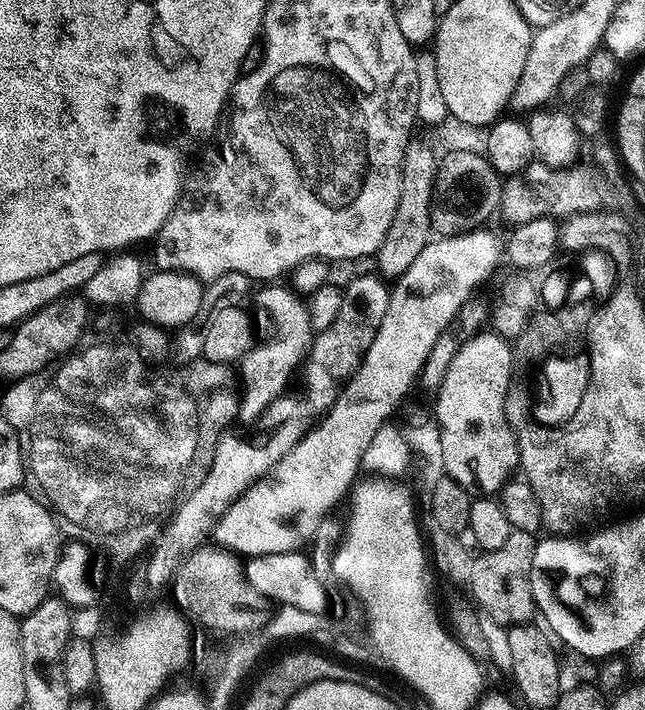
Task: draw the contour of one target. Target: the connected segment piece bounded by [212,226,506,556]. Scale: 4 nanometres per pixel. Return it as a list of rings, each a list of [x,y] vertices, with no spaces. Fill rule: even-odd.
[[[481,226],[470,232],[463,232],[457,236],[441,236],[439,238],[433,238],[428,241],[428,245],[422,250],[422,254],[418,254],[418,258],[414,258],[414,262],[410,262],[410,266],[402,273],[401,276],[395,277],[394,283],[391,285],[391,292],[389,294],[389,304],[382,318],[381,324],[374,334],[373,339],[367,352],[365,352],[358,367],[356,367],[353,374],[350,375],[345,384],[341,387],[341,390],[337,393],[337,396],[332,408],[328,414],[323,418],[322,422],[311,427],[310,430],[302,437],[290,452],[279,460],[277,465],[271,470],[267,476],[252,483],[231,505],[226,507],[223,515],[221,515],[216,521],[215,526],[212,529],[213,541],[227,551],[233,551],[240,556],[253,556],[264,555],[266,553],[288,553],[301,551],[317,532],[320,524],[324,520],[324,516],[329,512],[330,508],[334,507],[345,494],[345,496],[351,491],[355,480],[357,479],[357,472],[361,471],[362,456],[368,445],[374,439],[374,435],[378,432],[379,428],[387,423],[391,416],[390,414],[399,406],[404,396],[409,392],[412,384],[415,382],[418,374],[421,370],[425,369],[428,363],[428,359],[435,351],[434,346],[437,344],[442,332],[459,317],[460,310],[465,304],[469,303],[473,299],[472,291],[475,290],[479,284],[484,284],[492,276],[492,271],[496,268],[496,263],[502,260],[502,257],[506,252],[505,241],[500,238],[496,232],[487,232],[487,227]]]

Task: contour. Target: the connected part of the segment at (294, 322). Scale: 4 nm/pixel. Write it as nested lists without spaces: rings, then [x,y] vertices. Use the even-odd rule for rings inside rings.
[[[272,282],[264,288],[256,296],[256,304],[261,308],[262,311],[268,315],[268,324],[272,327],[272,333],[265,338],[264,341],[253,343],[252,347],[249,348],[243,360],[239,361],[238,364],[238,380],[242,385],[242,391],[239,393],[240,397],[240,415],[239,419],[252,420],[255,416],[263,417],[269,407],[275,400],[283,397],[289,390],[288,383],[292,380],[292,375],[305,363],[308,359],[308,354],[312,348],[312,341],[314,337],[314,329],[311,324],[311,313],[309,312],[309,305],[302,299],[299,291],[293,290],[291,287],[283,288],[280,282]]]

